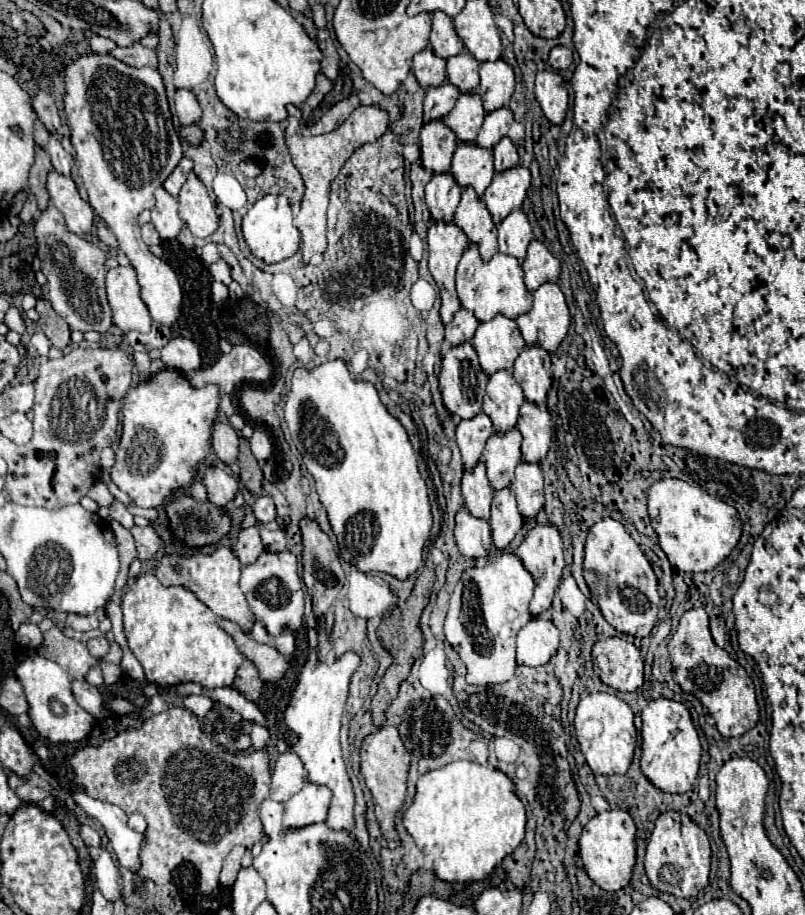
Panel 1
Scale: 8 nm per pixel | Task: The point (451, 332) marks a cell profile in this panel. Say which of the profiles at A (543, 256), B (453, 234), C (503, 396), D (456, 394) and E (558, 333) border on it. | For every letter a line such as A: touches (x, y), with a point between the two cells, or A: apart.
A: apart
B: touches (453, 316)
C: apart
D: touches (461, 342)
E: apart

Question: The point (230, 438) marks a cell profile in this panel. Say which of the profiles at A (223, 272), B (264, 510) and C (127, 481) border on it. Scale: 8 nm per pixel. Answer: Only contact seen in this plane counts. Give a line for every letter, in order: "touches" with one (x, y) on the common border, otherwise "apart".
A: apart
B: apart
C: touches (211, 432)

